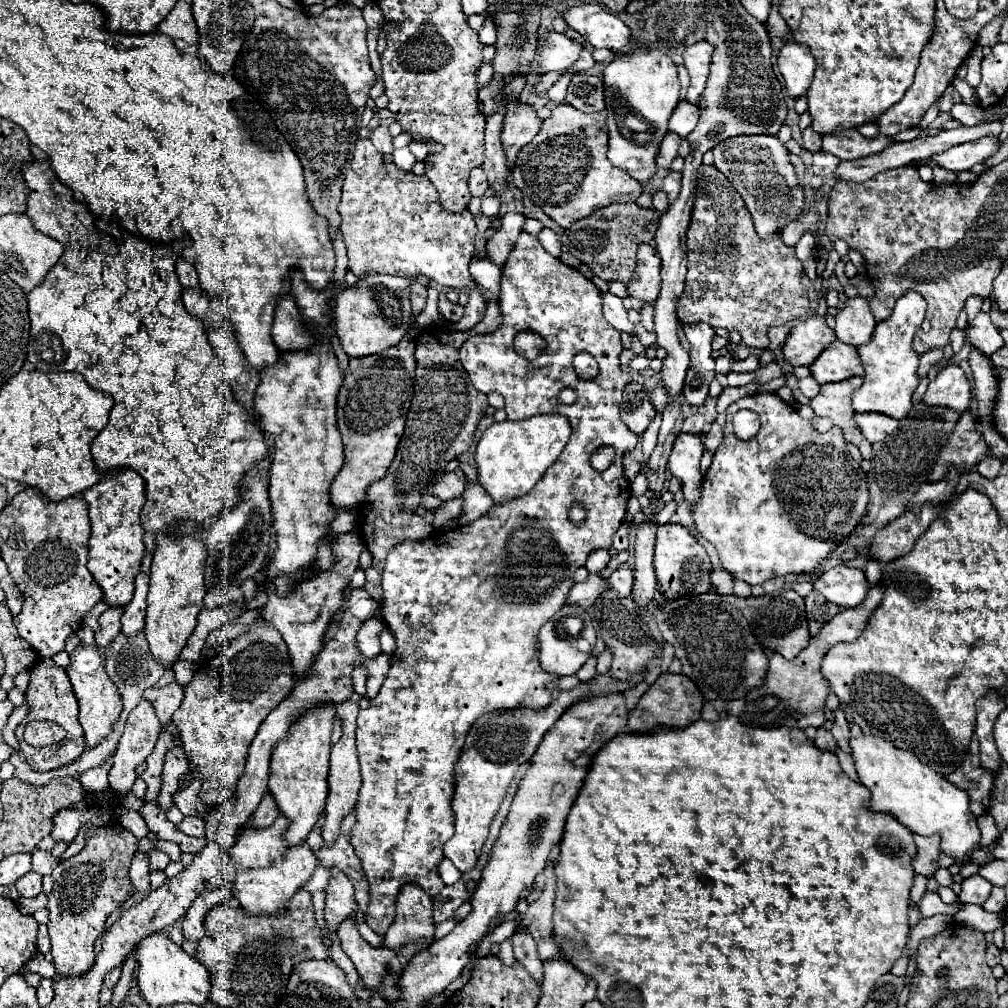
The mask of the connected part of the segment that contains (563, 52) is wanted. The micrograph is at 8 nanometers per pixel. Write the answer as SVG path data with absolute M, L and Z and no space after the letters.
M551 32L547 40L541 44L539 54L539 72L545 74L549 70L567 70L573 62L577 62L583 46L571 40L565 34Z

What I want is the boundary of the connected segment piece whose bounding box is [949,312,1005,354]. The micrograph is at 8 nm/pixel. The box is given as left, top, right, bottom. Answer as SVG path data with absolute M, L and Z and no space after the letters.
M979 312L975 316L975 320L969 322L967 330L959 330L959 328L953 328L951 336L949 336L949 342L953 346L953 352L959 352L965 338L969 340L969 344L973 344L975 348L979 348L983 354L993 354L997 352L1005 342L999 334L999 330L993 326L989 314L985 312Z

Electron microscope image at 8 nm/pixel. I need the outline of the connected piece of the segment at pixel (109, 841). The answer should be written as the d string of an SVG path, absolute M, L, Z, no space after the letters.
M91 828L89 830L89 838L87 838L87 846L73 858L61 860L59 866L55 868L53 874L53 890L49 894L49 938L51 938L51 956L53 956L53 964L57 970L57 976L61 978L69 978L69 976L83 976L85 972L89 972L95 964L95 952L93 952L93 942L103 934L103 924L107 920L107 916L121 906L129 896L131 896L131 880L129 880L129 866L131 866L131 858L135 854L137 848L137 838L129 832L129 830L111 830L111 828Z

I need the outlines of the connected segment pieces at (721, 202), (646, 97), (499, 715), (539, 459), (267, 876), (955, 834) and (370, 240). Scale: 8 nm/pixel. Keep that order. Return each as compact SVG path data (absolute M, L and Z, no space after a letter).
M701 166L697 178L697 196L691 214L691 224L687 230L687 276L685 292L677 304L677 318L681 324L707 322L713 328L737 330L743 336L747 346L765 348L769 346L767 328L779 326L788 320L803 316L809 308L805 288L799 282L801 262L795 256L793 248L787 248L779 234L769 240L761 240L755 234L751 216L745 208L745 202L729 180L715 166Z
M639 48L623 58L617 58L605 66L605 102L607 102L607 126L609 126L609 150L607 158L613 166L621 168L637 182L647 182L655 172L647 172L643 166L657 166L657 152L661 140L669 132L669 116L679 102L679 78L673 60L659 50Z
M609 674L595 676L589 682L579 684L571 692L561 692L559 698L543 710L531 710L531 708L515 708L515 710L495 710L485 716L481 716L469 730L461 758L455 766L455 796L453 796L453 812L455 812L455 834L445 844L445 858L449 858L461 872L469 872L475 868L481 848L485 844L485 836L489 834L489 824L493 822L493 816L497 808L501 806L501 800L505 798L505 792L513 780L513 774L519 764L529 762L529 758L535 754L539 742L543 740L545 732L551 728L551 724L569 708L573 702L579 702L583 698L597 696L599 692L617 692L627 690L629 686L635 686L641 682L643 676L633 676L629 680L617 680Z
M539 414L529 416L525 420L495 422L483 432L475 450L479 484L491 494L495 504L523 496L541 480L547 468L557 460L557 456L569 442L569 436L569 420L565 420L565 416L561 414Z
M277 818L271 826L263 830L245 826L239 840L229 850L229 862L225 866L225 880L247 916L273 916L273 914L283 912L291 896L297 890L301 890L315 872L317 858L311 852L309 844L303 842L299 846L289 848L281 840L281 834L285 832L287 824L289 824L287 820Z
M879 736L851 738L851 750L859 780L871 790L871 808L877 812L891 812L903 826L921 836L941 836L941 854L957 860L957 864L969 862L971 854L979 848L981 830L977 818L969 810L967 792L959 790L947 778L929 770L917 756L907 750L895 748L891 742Z
M365 138L357 142L355 156L345 174L341 192L343 192L339 202L341 232L343 232L343 242L347 246L349 270L353 270L355 276L361 278L365 274L389 274L389 276L413 278L423 274L441 288L453 288L453 290L471 288L473 282L469 274L469 262L477 234L475 216L469 210L459 214L445 212L439 206L437 190L433 188L431 180L425 174L417 176L413 172L399 170L393 164L383 164L383 154L379 154L373 148L371 140Z

